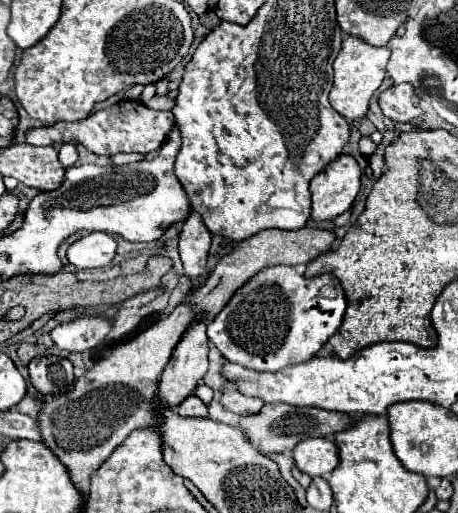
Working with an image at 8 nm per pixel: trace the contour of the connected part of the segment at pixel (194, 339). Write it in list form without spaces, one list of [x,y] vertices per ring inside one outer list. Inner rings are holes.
[[[197,318],[197,322],[193,326],[189,326],[183,334],[183,338],[179,340],[177,348],[173,350],[173,356],[169,360],[169,364],[165,366],[161,380],[159,380],[159,400],[173,408],[177,406],[185,396],[189,396],[197,384],[201,382],[201,378],[207,372],[207,352],[209,352],[209,338],[207,338],[207,322],[203,318]]]

